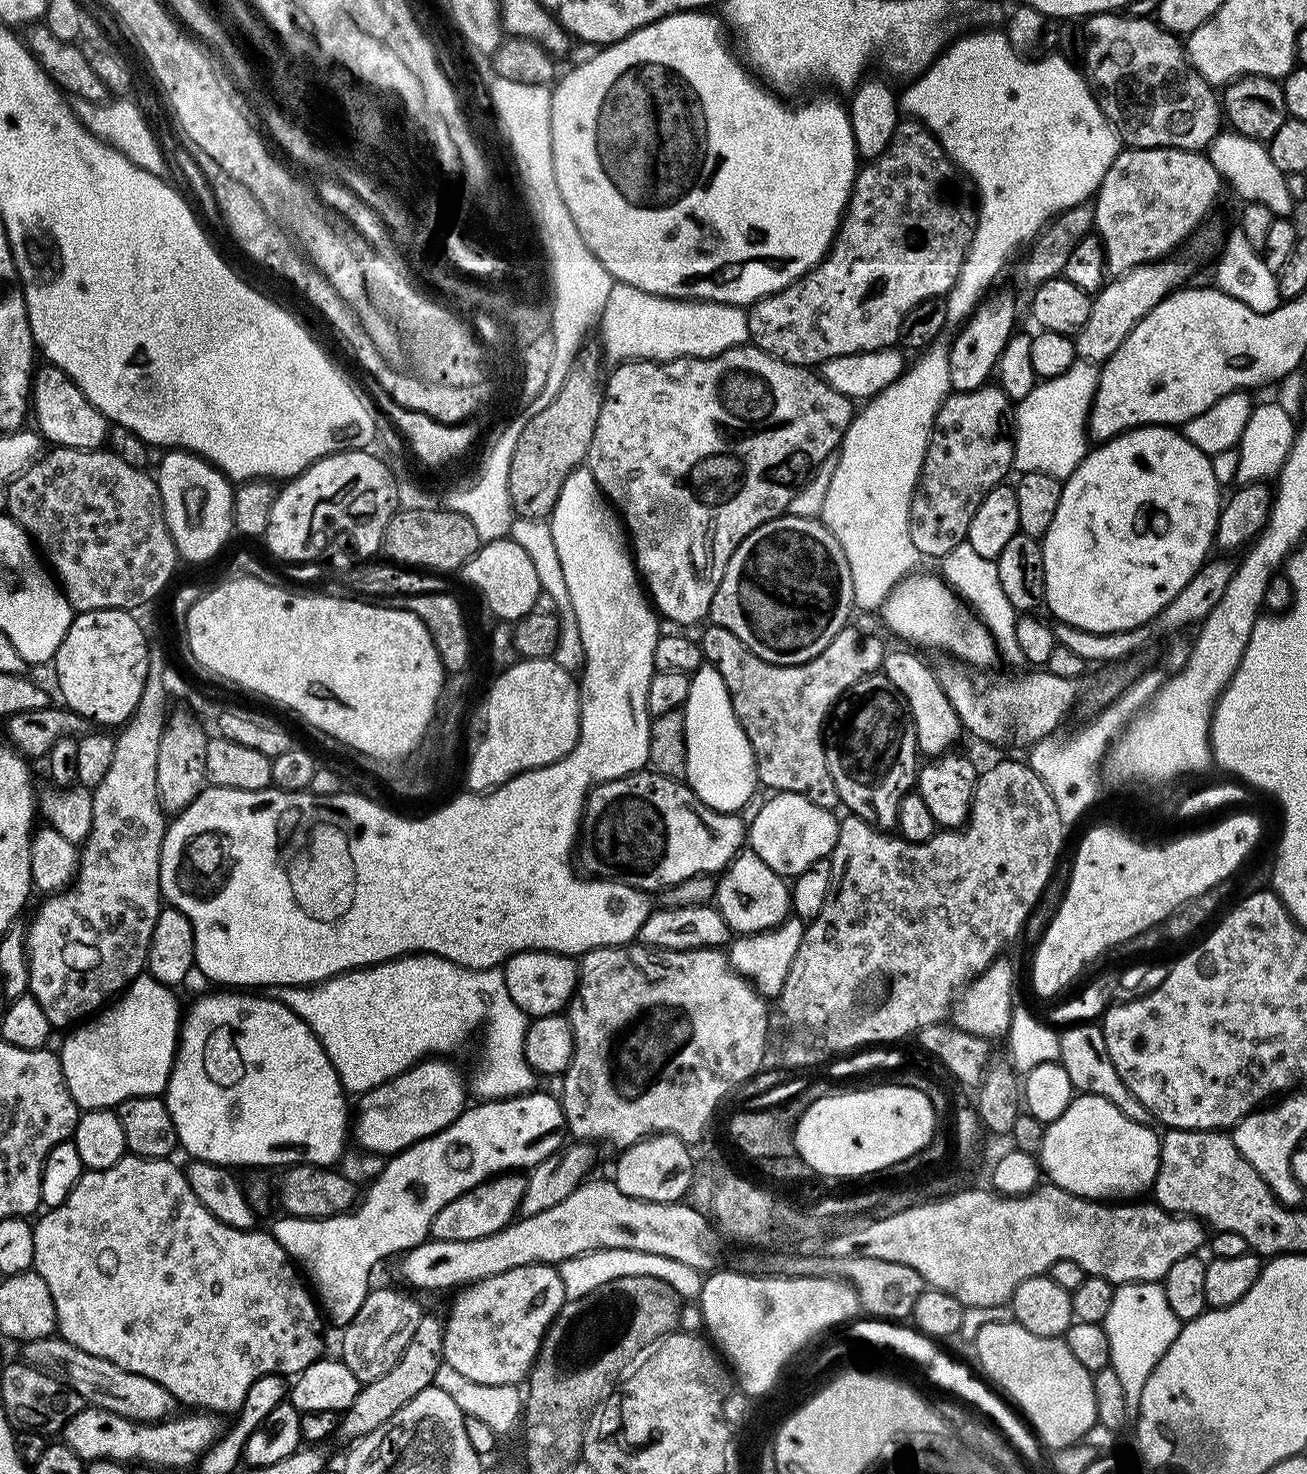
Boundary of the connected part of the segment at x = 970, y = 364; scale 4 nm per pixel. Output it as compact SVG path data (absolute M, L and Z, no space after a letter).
M1006 293L997 296L989 295L977 304L972 315L964 321L960 332L948 348L950 362L950 382L958 392L969 392L975 388L985 387L996 371L996 363L1000 360L1006 342L1014 335L1016 324L1016 300Z

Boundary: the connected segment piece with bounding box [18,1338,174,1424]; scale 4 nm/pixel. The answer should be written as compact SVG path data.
M59 1338L29 1340L21 1348L24 1348L18 1354L21 1361L38 1371L59 1378L73 1393L84 1399L85 1405L105 1408L128 1420L139 1420L142 1424L150 1424L173 1415L172 1395L162 1386L158 1386L158 1382L150 1382L150 1378L142 1378L142 1374L122 1370L106 1358L86 1354L86 1350L78 1350L78 1346L70 1342Z

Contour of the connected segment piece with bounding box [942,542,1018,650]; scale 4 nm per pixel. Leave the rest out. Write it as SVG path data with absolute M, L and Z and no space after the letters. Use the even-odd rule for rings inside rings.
M965 542L954 546L950 554L943 556L942 564L944 564L944 569L942 569L944 581L980 617L980 621L995 636L997 645L1001 649L1015 650L1018 646L1018 638L1014 635L1014 626L1018 613L1014 606L1010 606L1010 598L1006 598L1006 593L1002 590L1002 581L998 578L996 561L982 558L982 554L974 551L974 546Z

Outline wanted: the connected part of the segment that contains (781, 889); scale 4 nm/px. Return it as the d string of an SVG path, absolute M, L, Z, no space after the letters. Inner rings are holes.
M744 850L734 857L715 881L714 907L720 911L733 933L771 932L790 916L790 884L785 877L770 870L757 852Z

